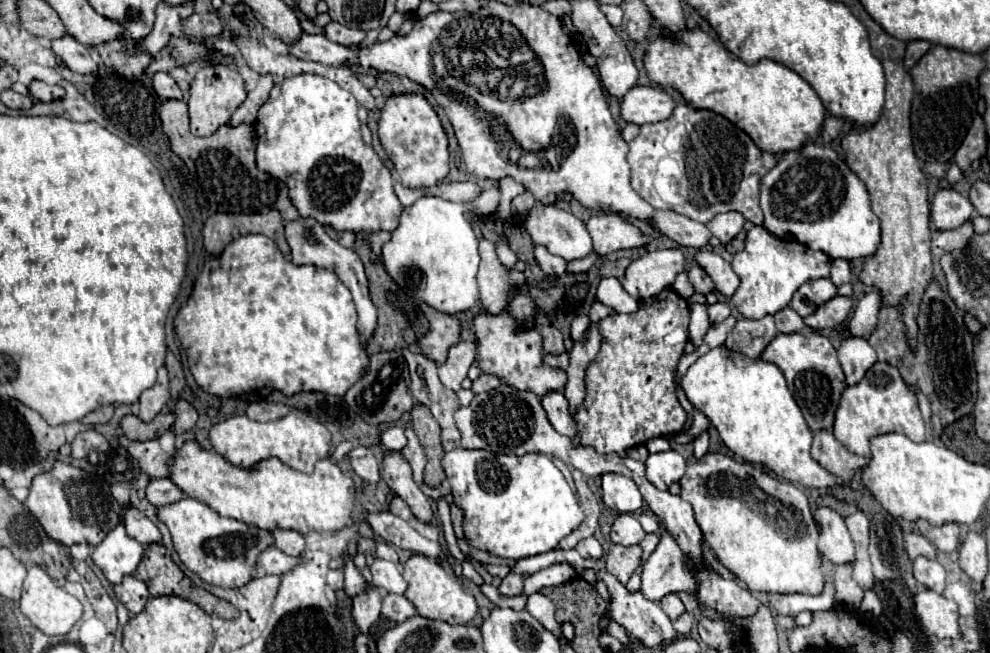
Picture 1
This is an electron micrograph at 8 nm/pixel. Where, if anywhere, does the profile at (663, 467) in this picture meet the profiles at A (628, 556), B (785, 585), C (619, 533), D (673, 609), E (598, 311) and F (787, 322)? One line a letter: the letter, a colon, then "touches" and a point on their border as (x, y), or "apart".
A: apart
B: touches (684, 472)
C: apart
D: apart
E: apart
F: apart

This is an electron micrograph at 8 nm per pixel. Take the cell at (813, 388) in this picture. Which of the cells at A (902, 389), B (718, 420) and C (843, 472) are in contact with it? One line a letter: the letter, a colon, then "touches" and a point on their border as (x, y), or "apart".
A: touches (837, 408)
B: touches (789, 390)
C: touches (822, 429)

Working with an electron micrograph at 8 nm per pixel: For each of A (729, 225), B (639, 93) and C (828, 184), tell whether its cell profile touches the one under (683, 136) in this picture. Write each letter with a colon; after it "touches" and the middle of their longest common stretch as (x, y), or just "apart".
A: touches (726, 212)
B: touches (660, 120)
C: touches (760, 192)

